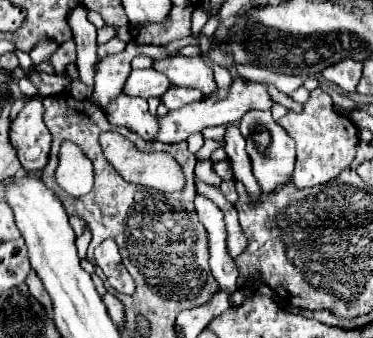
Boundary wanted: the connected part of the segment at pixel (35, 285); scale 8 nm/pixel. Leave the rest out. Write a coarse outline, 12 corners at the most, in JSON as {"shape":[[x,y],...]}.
{"shape":[[33,269],[26,284],[30,294],[42,302],[46,312],[52,308],[52,300],[46,292],[42,280]]}

